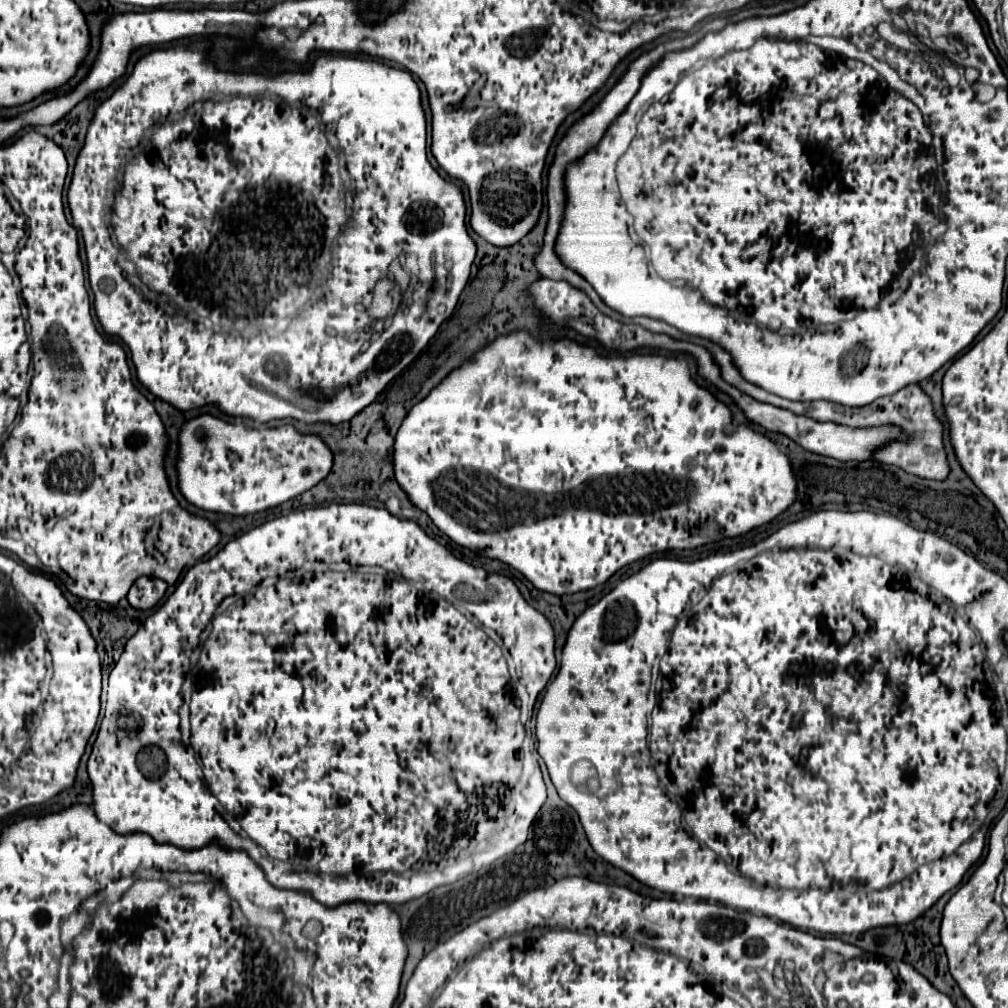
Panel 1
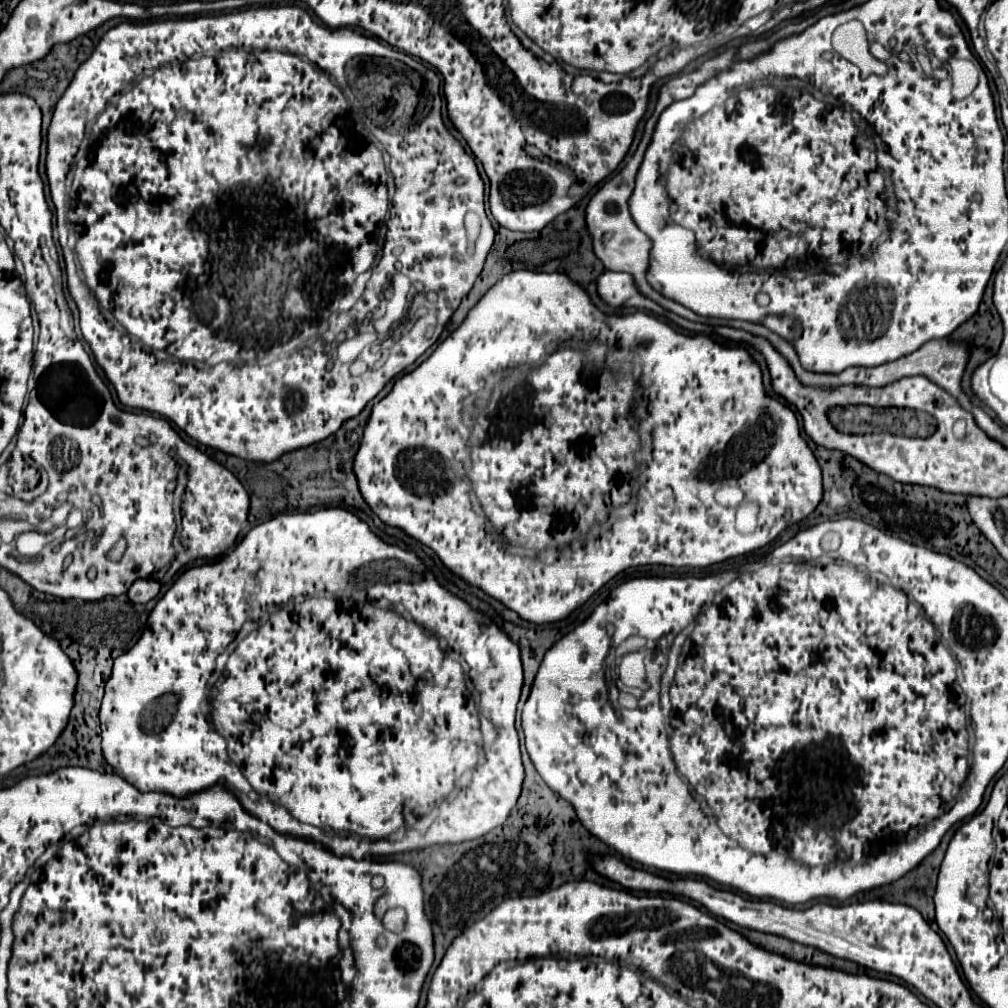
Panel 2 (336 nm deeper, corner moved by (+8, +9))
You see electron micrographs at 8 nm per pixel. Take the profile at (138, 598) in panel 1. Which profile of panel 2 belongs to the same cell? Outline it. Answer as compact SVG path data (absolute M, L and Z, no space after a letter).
M139 578L129 588L127 596L129 596L131 602L147 604L149 600L153 600L159 594L159 588L161 588L161 584L157 580L153 580L153 578Z

